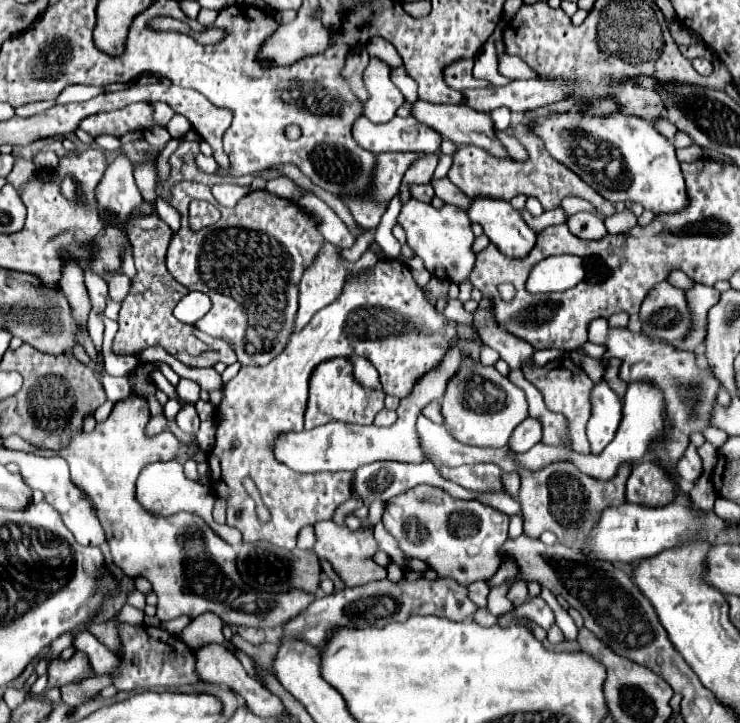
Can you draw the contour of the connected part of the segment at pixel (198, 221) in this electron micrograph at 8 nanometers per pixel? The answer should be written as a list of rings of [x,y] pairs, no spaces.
[[[191,201],[189,205],[189,225],[191,229],[201,229],[214,225],[221,217],[221,213],[215,205],[207,201]]]

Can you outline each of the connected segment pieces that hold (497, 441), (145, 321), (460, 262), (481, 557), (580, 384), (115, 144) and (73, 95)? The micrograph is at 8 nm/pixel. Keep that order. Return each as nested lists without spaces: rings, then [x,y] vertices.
[[[463,361],[457,377],[449,381],[441,413],[451,435],[457,441],[475,447],[507,447],[515,427],[529,415],[525,393],[519,387],[515,387],[495,367],[485,367],[481,363],[471,365],[467,361]]]
[[[139,213],[127,221],[125,233],[133,247],[137,275],[131,279],[129,295],[121,303],[119,331],[117,331],[117,337],[113,339],[113,353],[137,355],[139,351],[147,347],[159,345],[167,353],[171,353],[173,357],[177,357],[179,361],[191,367],[213,367],[213,363],[217,361],[223,361],[225,365],[235,363],[237,357],[231,345],[227,345],[223,339],[209,337],[201,333],[197,327],[181,323],[173,317],[175,305],[187,293],[187,289],[183,289],[183,285],[179,285],[171,277],[171,273],[167,273],[167,267],[165,267],[165,253],[167,253],[167,245],[171,243],[173,231],[155,213],[147,213],[147,215]]]
[[[409,199],[397,217],[397,223],[407,233],[407,243],[419,255],[425,263],[425,269],[439,279],[447,279],[451,283],[463,283],[469,279],[477,255],[473,253],[473,241],[475,235],[471,231],[471,221],[465,211],[455,209],[453,205],[445,205],[441,209],[435,209],[433,205],[419,203],[415,199]]]
[[[417,485],[389,499],[383,523],[385,529],[397,537],[399,547],[409,559],[421,559],[441,577],[451,577],[459,585],[469,585],[489,579],[499,569],[499,553],[507,541],[509,515],[477,499],[455,499],[443,489]]]
[[[561,357],[557,361],[547,363],[545,367],[527,367],[529,361],[523,363],[523,373],[525,377],[541,391],[545,405],[549,411],[555,413],[563,413],[569,421],[569,431],[571,431],[571,447],[577,453],[591,453],[587,437],[585,437],[585,425],[587,419],[591,415],[591,403],[589,403],[589,391],[593,381],[587,377],[587,373],[583,373],[581,367],[575,367],[575,363],[569,357]]]
[[[100,135],[95,138],[98,147],[105,151],[117,150],[121,147],[121,142],[118,137],[112,135]]]
[[[73,85],[61,91],[57,103],[71,103],[71,101],[87,101],[95,95],[103,93],[103,87],[87,87],[87,85]]]

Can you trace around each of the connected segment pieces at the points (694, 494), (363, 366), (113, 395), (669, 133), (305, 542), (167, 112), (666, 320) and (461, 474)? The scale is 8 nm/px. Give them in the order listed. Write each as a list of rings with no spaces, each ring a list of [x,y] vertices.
[[[699,479],[693,489],[689,491],[691,499],[695,501],[695,505],[707,513],[713,513],[713,503],[715,503],[715,493],[713,493],[713,485],[709,479]]]
[[[351,357],[353,361],[353,369],[355,369],[355,377],[361,381],[363,387],[371,387],[371,389],[381,389],[379,383],[379,373],[377,369],[371,365],[371,361],[367,361],[365,357]]]
[[[103,373],[103,379],[101,379],[101,381],[105,383],[105,393],[107,399],[114,403],[131,394],[131,383],[126,376],[111,377],[111,375]]]
[[[661,116],[660,118],[654,120],[653,123],[664,137],[669,140],[673,140],[678,129],[675,127],[675,125],[670,123],[667,116]]]
[[[309,525],[309,527],[305,527],[305,529],[299,533],[299,543],[297,543],[297,547],[299,547],[299,549],[313,549],[313,545],[315,545],[315,529]]]
[[[153,103],[153,107],[155,107],[155,121],[159,121],[161,127],[165,127],[175,115],[167,103]]]
[[[669,281],[653,285],[641,305],[643,331],[651,337],[661,337],[671,341],[683,341],[691,333],[691,309],[683,289],[673,287]]]
[[[495,463],[463,465],[463,467],[455,467],[455,469],[439,469],[439,471],[443,477],[447,477],[475,493],[493,493],[493,491],[507,493],[501,483],[501,469]]]

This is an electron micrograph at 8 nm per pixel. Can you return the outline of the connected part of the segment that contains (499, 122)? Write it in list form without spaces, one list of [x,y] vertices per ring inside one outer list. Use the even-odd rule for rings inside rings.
[[[497,107],[491,111],[491,119],[493,119],[495,127],[501,131],[511,123],[511,111],[507,107]]]

